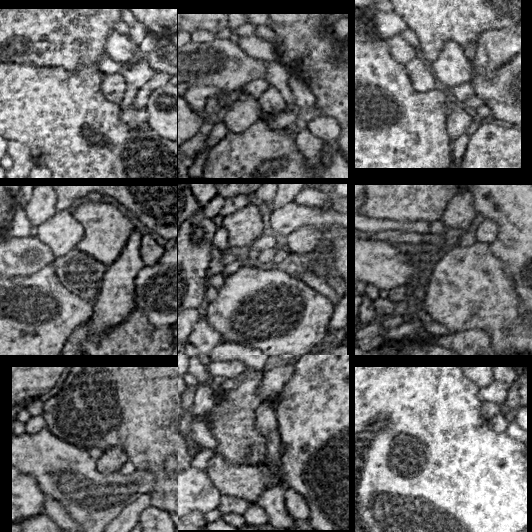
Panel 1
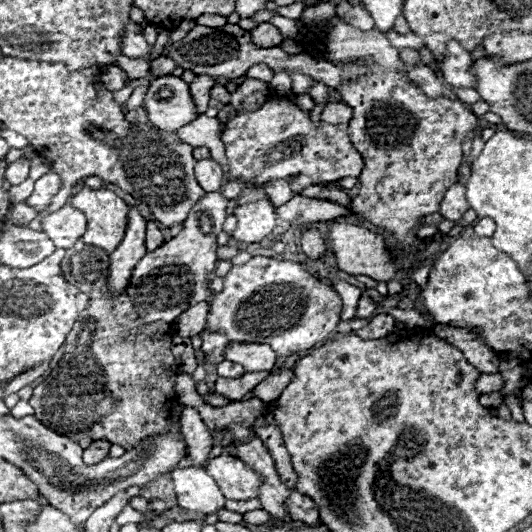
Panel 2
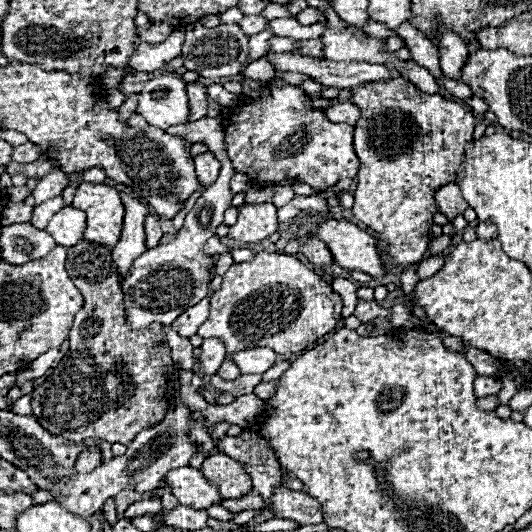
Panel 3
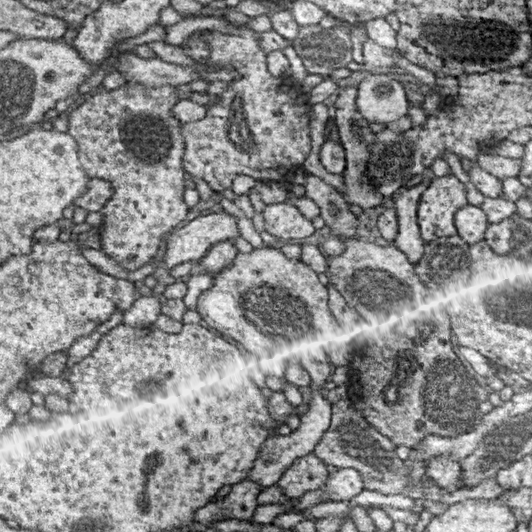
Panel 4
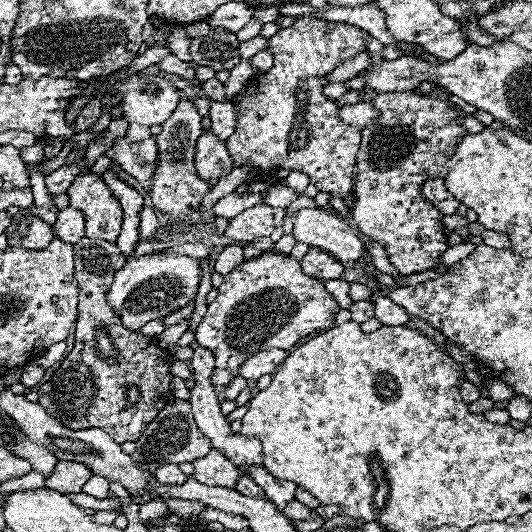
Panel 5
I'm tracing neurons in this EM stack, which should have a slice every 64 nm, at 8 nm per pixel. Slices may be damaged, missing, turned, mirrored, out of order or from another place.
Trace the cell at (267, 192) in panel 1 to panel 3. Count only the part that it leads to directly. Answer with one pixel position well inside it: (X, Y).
(284, 193)

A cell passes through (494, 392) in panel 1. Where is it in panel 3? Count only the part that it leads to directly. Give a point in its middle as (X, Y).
(485, 386)

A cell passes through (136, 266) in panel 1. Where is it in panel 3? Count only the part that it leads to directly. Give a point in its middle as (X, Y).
(132, 241)

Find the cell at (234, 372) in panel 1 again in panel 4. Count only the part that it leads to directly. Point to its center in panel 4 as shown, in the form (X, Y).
(298, 376)

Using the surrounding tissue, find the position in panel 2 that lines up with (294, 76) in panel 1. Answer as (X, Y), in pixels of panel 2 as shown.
(301, 62)

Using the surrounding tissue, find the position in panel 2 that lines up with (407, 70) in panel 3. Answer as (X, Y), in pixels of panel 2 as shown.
(407, 70)

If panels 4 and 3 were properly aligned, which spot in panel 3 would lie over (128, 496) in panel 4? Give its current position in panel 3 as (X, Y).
(395, 494)

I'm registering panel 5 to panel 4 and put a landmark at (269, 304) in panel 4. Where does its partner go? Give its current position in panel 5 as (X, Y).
(270, 306)

